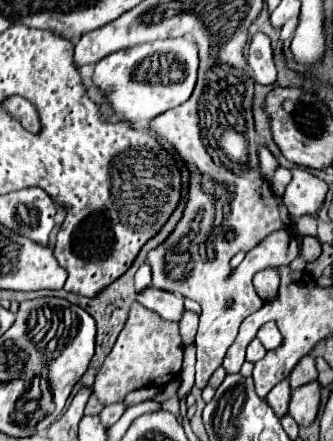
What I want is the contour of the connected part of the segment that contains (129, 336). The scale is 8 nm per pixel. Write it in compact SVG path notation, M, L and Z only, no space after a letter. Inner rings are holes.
M132 303L124 329L120 331L112 351L104 359L96 381L94 395L102 405L122 403L122 399L140 387L162 387L180 375L182 367L182 339L178 323L162 319L158 313Z

